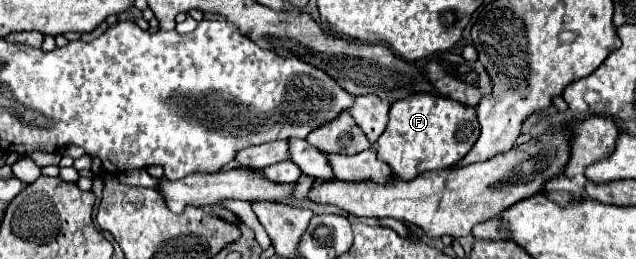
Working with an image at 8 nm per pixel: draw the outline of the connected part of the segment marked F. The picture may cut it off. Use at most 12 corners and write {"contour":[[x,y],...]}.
{"contour":[[441,95],[395,101],[377,157],[399,179],[457,165],[477,113]]}

